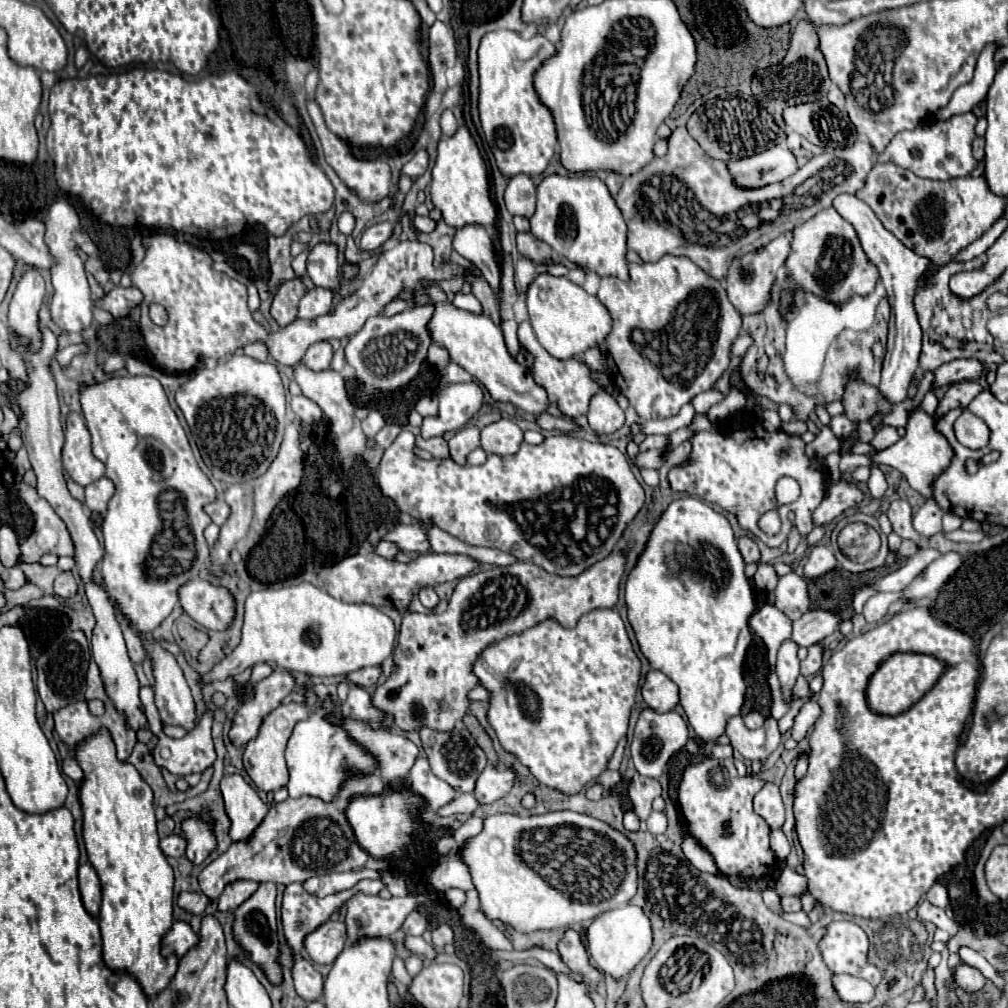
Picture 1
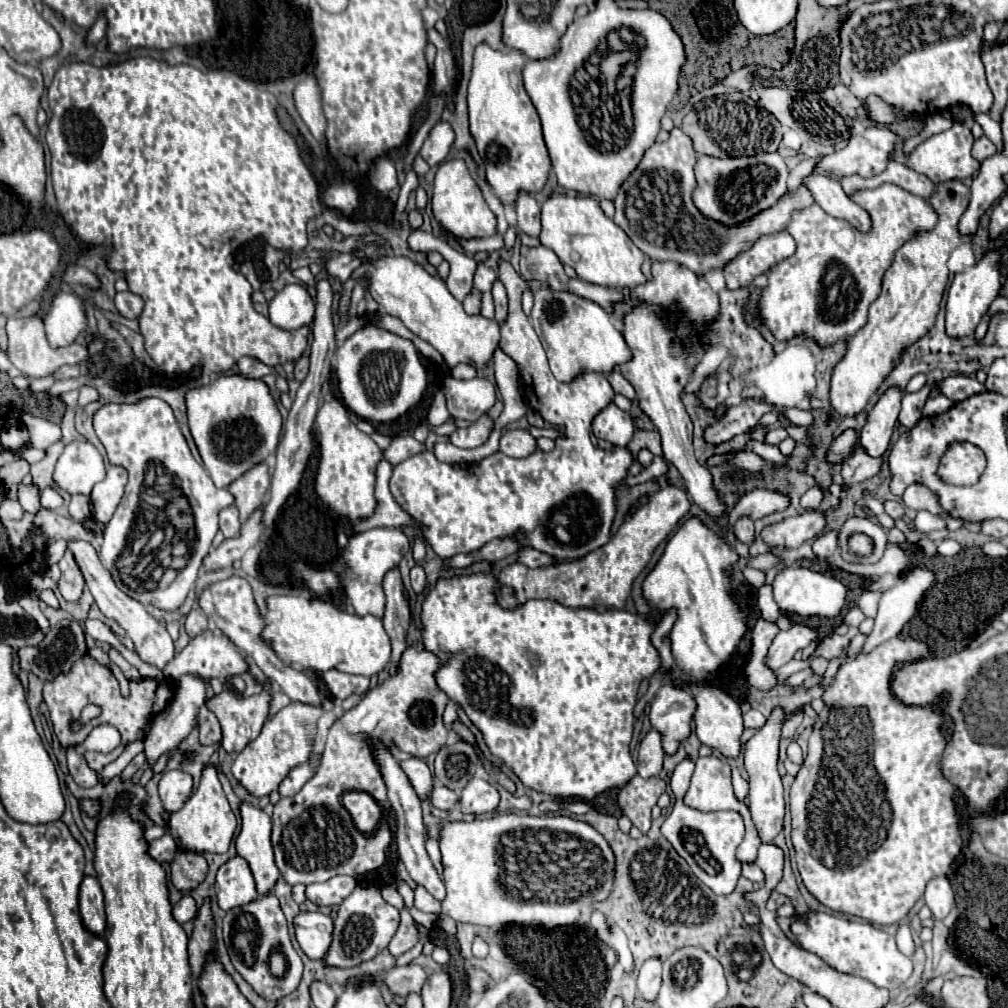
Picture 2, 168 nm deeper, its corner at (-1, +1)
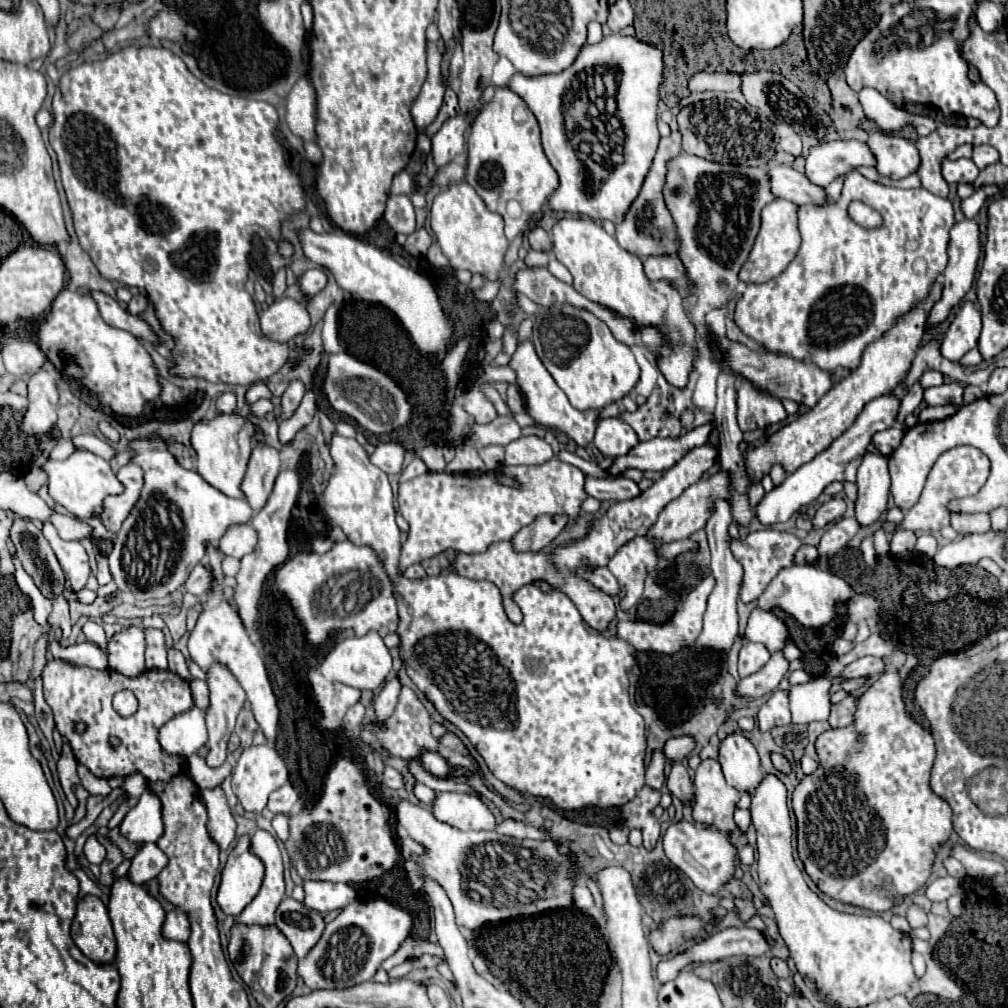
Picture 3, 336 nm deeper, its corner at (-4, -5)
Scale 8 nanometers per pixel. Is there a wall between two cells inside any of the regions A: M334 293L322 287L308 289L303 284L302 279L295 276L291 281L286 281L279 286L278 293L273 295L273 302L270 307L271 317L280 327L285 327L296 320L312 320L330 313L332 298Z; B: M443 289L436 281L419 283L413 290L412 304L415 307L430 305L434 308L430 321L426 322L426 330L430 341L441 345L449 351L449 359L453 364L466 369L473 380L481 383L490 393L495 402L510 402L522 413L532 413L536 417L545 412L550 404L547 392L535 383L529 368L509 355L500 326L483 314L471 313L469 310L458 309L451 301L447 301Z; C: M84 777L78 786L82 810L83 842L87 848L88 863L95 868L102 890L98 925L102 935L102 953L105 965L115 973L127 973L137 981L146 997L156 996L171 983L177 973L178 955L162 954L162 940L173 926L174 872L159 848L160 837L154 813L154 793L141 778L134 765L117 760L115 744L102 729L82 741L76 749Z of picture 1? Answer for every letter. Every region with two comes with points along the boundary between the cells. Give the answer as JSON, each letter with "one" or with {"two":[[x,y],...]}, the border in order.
{"A":{"two":[[307,289],[297,301],[296,319]]},"B":"one","C":"one"}

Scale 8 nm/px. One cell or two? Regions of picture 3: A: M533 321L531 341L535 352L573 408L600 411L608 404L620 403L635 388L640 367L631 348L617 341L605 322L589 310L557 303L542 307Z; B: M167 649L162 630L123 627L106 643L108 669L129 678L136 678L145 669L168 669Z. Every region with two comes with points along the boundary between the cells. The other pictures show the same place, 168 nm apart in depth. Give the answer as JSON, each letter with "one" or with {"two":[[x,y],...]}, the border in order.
{"A":"one","B":{"two":[[145,630],[145,651],[143,657],[146,668]]}}

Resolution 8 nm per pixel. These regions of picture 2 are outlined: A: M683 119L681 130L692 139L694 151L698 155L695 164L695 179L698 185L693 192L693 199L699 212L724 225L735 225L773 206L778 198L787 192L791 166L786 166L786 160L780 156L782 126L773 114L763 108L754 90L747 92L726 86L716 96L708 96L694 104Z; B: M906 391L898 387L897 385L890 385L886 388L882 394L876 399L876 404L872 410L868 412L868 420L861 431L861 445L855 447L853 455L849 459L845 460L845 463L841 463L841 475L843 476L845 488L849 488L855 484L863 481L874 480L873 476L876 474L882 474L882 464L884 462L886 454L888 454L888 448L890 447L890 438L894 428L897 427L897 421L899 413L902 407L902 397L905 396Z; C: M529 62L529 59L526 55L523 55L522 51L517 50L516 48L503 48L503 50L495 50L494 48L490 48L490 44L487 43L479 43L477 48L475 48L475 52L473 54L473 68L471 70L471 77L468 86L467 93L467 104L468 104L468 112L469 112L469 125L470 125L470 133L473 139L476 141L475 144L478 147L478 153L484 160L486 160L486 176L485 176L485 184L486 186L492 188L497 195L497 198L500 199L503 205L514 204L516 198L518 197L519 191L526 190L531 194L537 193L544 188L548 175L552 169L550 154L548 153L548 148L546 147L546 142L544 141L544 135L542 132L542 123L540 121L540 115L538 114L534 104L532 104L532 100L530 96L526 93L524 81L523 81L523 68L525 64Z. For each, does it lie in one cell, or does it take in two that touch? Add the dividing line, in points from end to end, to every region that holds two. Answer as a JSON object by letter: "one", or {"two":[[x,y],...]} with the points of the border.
{"A":{"two":[[779,151],[730,157],[698,155]]},"B":{"two":[[861,444],[870,455],[875,457],[881,454],[885,455]]},"C":"one"}

